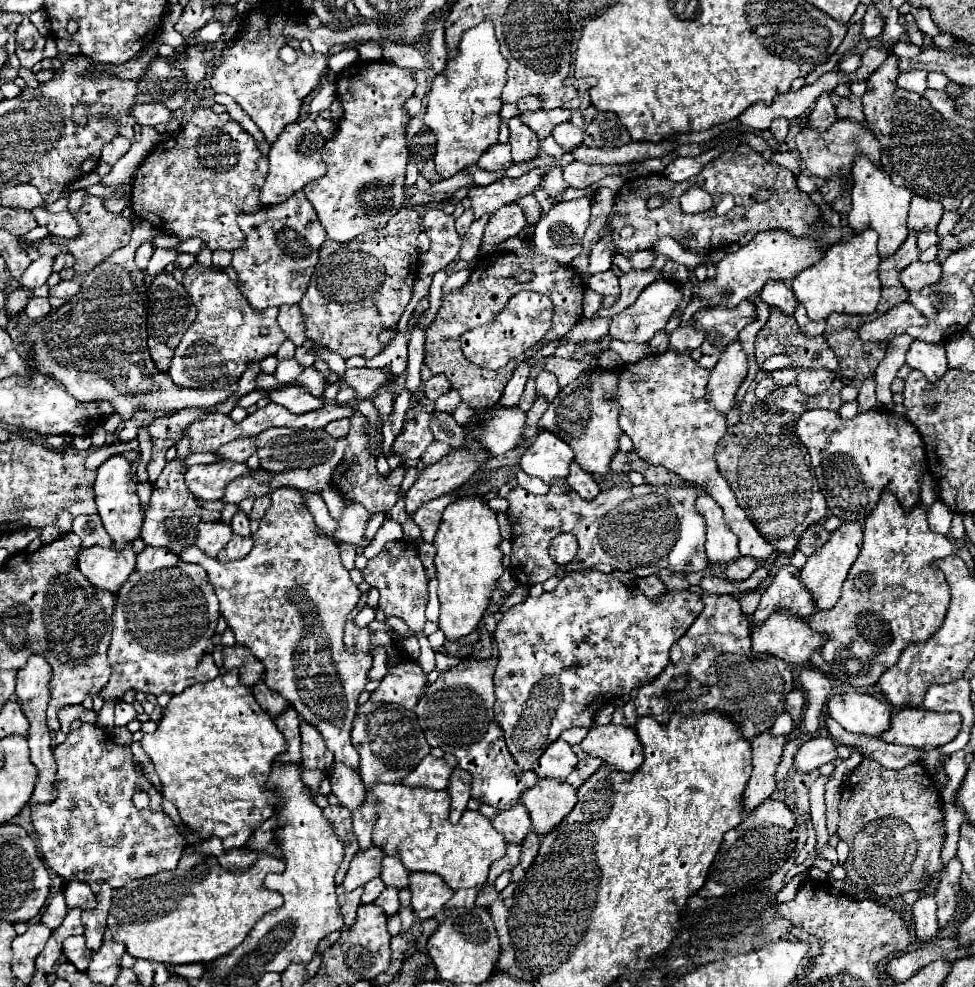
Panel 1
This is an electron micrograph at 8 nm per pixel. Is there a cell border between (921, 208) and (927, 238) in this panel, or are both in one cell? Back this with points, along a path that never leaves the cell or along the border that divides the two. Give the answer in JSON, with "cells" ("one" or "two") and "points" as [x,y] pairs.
{"cells":"two","points":[[918,232],[924,228],[936,230]]}

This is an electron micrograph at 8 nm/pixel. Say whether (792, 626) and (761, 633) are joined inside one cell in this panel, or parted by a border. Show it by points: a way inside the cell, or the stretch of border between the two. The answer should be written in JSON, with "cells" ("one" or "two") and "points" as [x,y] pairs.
{"cells":"one","points":[[777,627]]}

